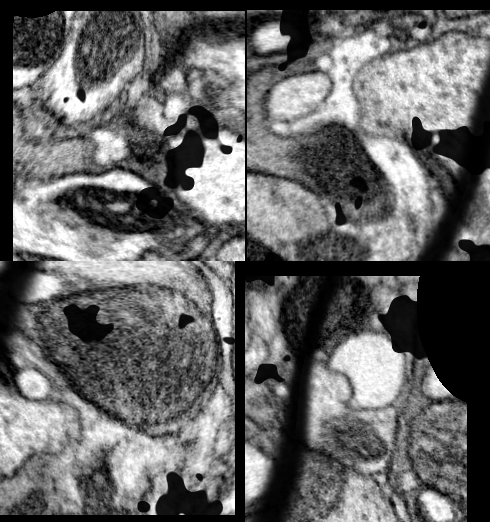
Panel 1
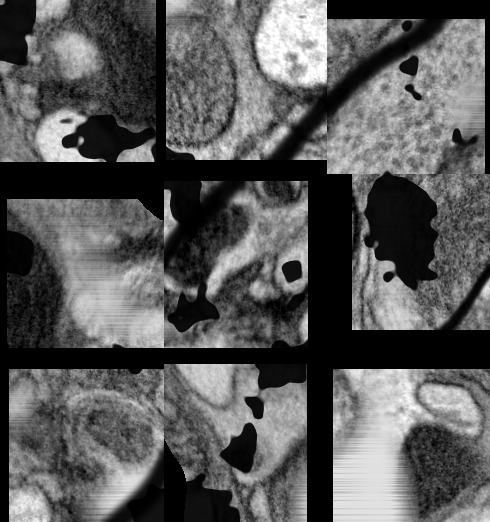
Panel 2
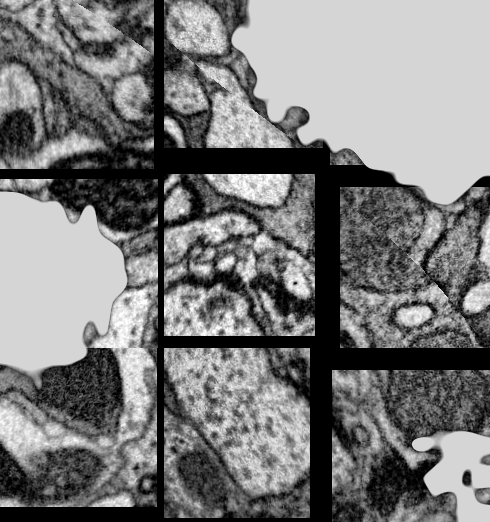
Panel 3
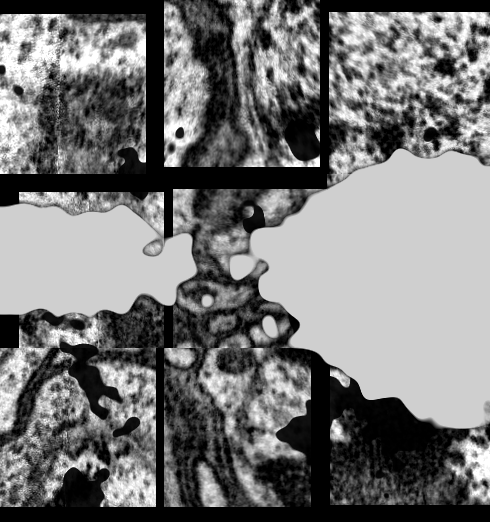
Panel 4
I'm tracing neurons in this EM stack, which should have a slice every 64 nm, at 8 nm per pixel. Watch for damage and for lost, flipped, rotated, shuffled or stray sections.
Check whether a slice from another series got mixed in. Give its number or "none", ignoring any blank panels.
4

